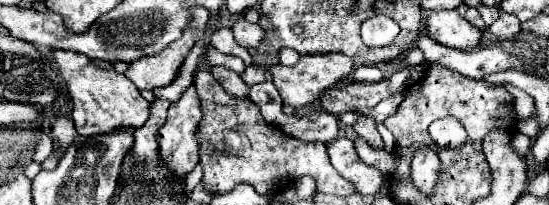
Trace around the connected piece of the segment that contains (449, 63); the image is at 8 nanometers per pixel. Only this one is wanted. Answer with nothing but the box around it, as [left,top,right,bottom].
[418,36,526,78]

